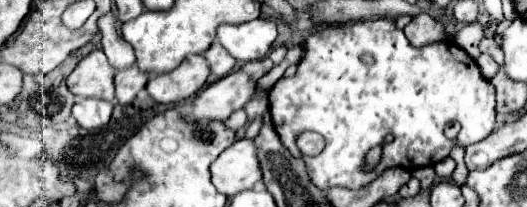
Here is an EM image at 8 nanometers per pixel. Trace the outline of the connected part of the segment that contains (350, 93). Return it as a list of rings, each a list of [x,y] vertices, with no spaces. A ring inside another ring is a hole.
[[[378,18],[354,22],[348,28],[324,28],[312,32],[304,42],[304,50],[306,54],[298,64],[296,74],[292,78],[280,78],[274,84],[268,100],[272,122],[282,144],[290,150],[292,156],[298,156],[306,162],[310,178],[322,190],[332,186],[362,188],[390,166],[400,166],[406,170],[414,170],[414,166],[432,166],[444,160],[452,146],[468,146],[480,142],[494,128],[494,86],[484,82],[478,64],[452,42],[436,42],[424,48],[414,48],[406,40],[404,32],[396,28],[394,22],[390,22],[390,18]],[[370,96],[376,96],[376,102],[372,102]],[[450,120],[458,120],[462,126],[456,140],[448,140],[444,136],[444,126]],[[304,130],[314,130],[324,136],[326,148],[320,152],[320,156],[310,158],[296,148],[296,136]],[[386,134],[394,136],[392,144],[382,148],[382,158],[374,170],[366,170],[368,150],[382,144]]]

